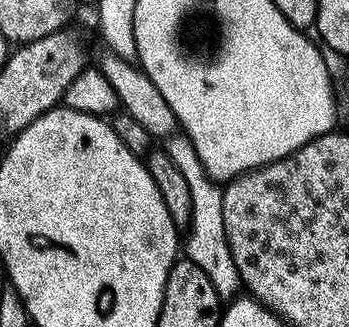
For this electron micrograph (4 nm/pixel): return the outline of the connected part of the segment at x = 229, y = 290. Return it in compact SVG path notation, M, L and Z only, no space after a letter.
M181 131L171 133L165 138L164 148L168 156L172 158L172 163L180 167L192 195L192 219L184 237L185 256L192 263L196 263L196 267L200 267L204 275L208 275L212 287L216 287L218 297L233 299L243 292L243 288L240 271L236 271L236 263L232 263L228 235L224 235L223 186L208 175L204 163L200 163L200 155L196 155L196 147L192 147L185 133Z

